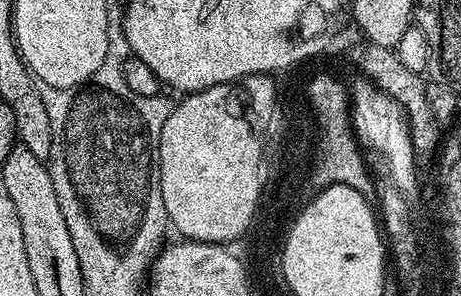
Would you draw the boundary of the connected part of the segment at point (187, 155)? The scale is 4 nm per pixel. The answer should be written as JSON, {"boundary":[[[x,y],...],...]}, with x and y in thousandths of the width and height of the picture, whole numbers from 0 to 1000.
{"boundary":[[[549,250],[536,264],[516,264],[510,277],[488,277],[475,291],[462,291],[449,304],[430,304],[421,318],[403,318],[397,345],[371,368],[364,405],[356,405],[356,432],[347,446],[347,500],[343,503],[343,564],[347,568],[347,635],[356,662],[356,703],[371,767],[388,777],[397,807],[416,818],[469,818],[495,824],[508,807],[508,791],[516,791],[527,764],[534,764],[536,740],[542,736],[549,709],[553,642],[560,642],[553,578],[560,554],[562,443],[570,443],[575,419],[584,416],[597,392],[594,341],[603,331],[603,304],[594,294],[597,267],[581,250]]]}

